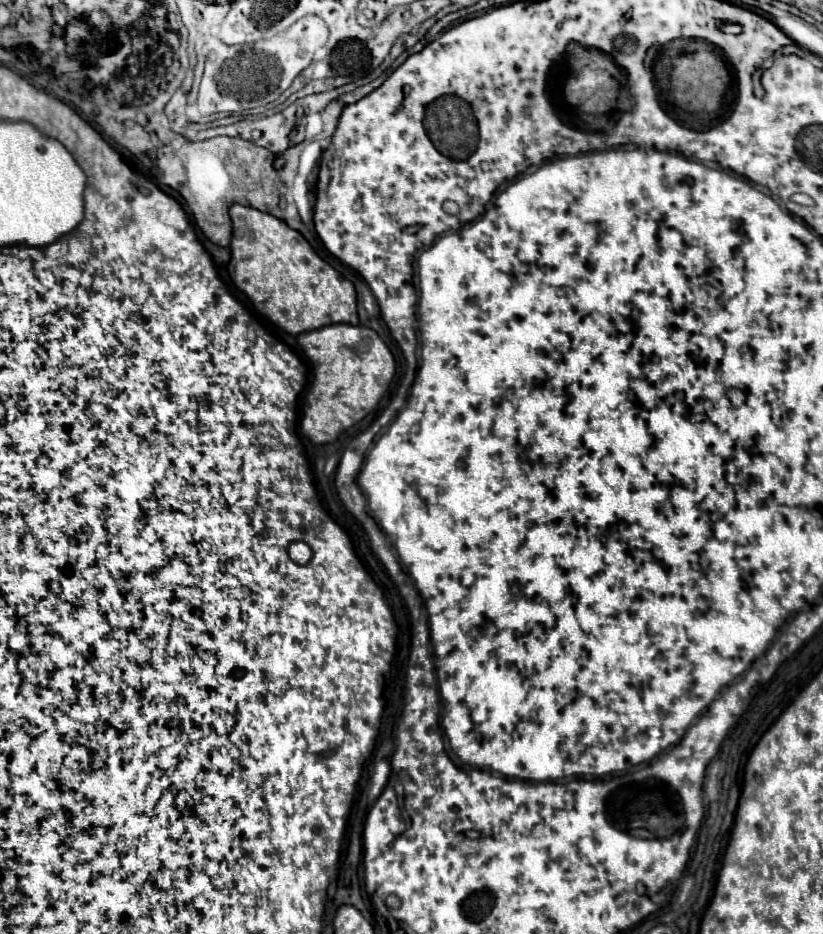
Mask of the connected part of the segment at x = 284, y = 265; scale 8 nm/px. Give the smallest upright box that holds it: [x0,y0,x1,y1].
[228,204,358,334]

